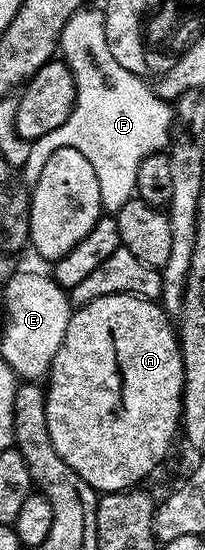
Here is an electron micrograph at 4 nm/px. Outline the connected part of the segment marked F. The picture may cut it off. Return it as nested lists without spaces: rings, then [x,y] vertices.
[[[103,19],[79,20],[74,24],[76,36],[61,35],[59,46],[59,51],[65,52],[62,59],[76,83],[74,110],[58,130],[50,130],[50,134],[31,141],[31,156],[26,158],[24,168],[30,170],[36,164],[37,169],[43,170],[53,152],[71,150],[82,154],[84,160],[92,161],[92,174],[98,178],[102,193],[103,211],[114,214],[127,200],[133,199],[142,158],[169,147],[168,131],[173,131],[174,114],[171,109],[164,110],[165,101],[156,95],[145,77],[126,70],[110,54]]]

